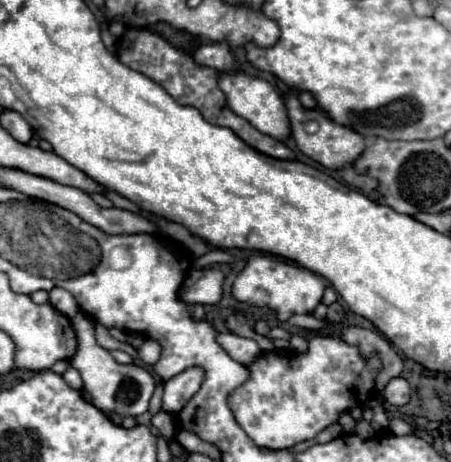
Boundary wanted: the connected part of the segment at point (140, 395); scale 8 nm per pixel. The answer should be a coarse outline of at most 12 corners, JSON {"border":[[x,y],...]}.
{"border":[[85,312],[71,320],[71,364],[107,416],[147,412],[155,392],[143,366],[119,364],[95,344]]}

